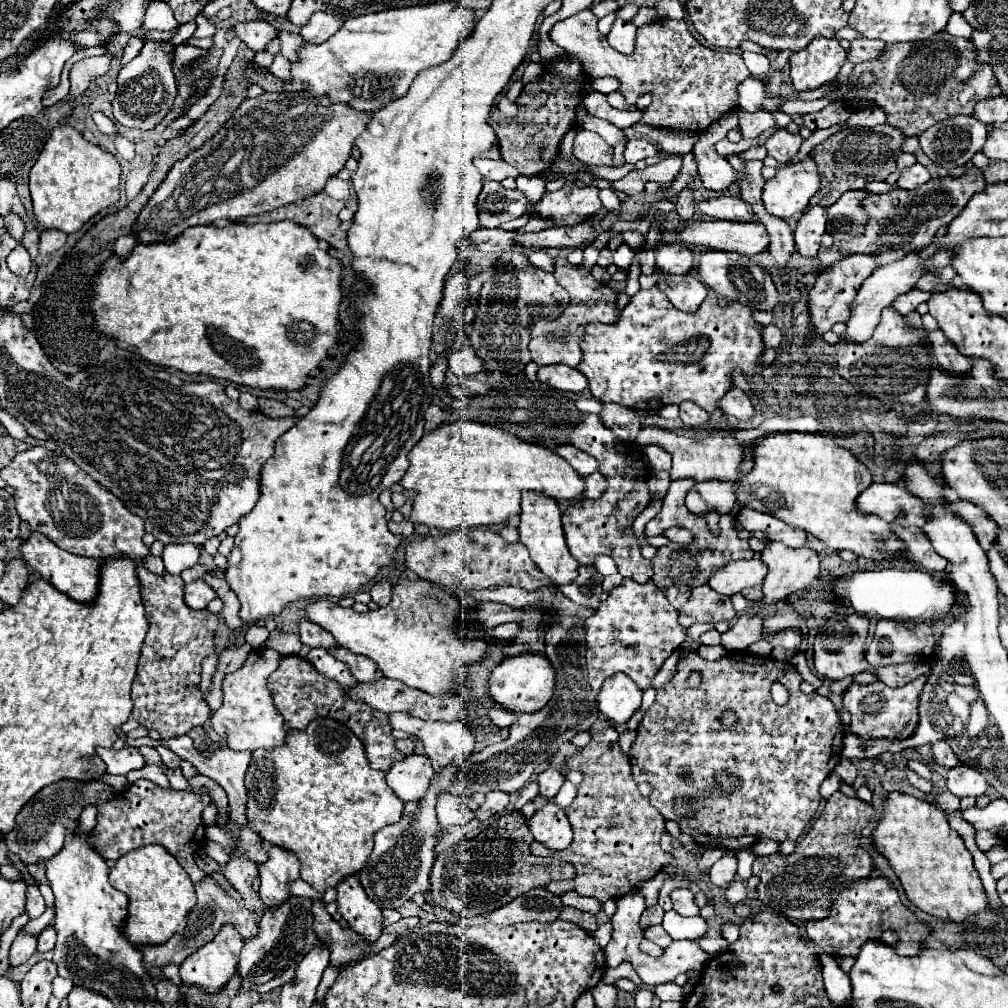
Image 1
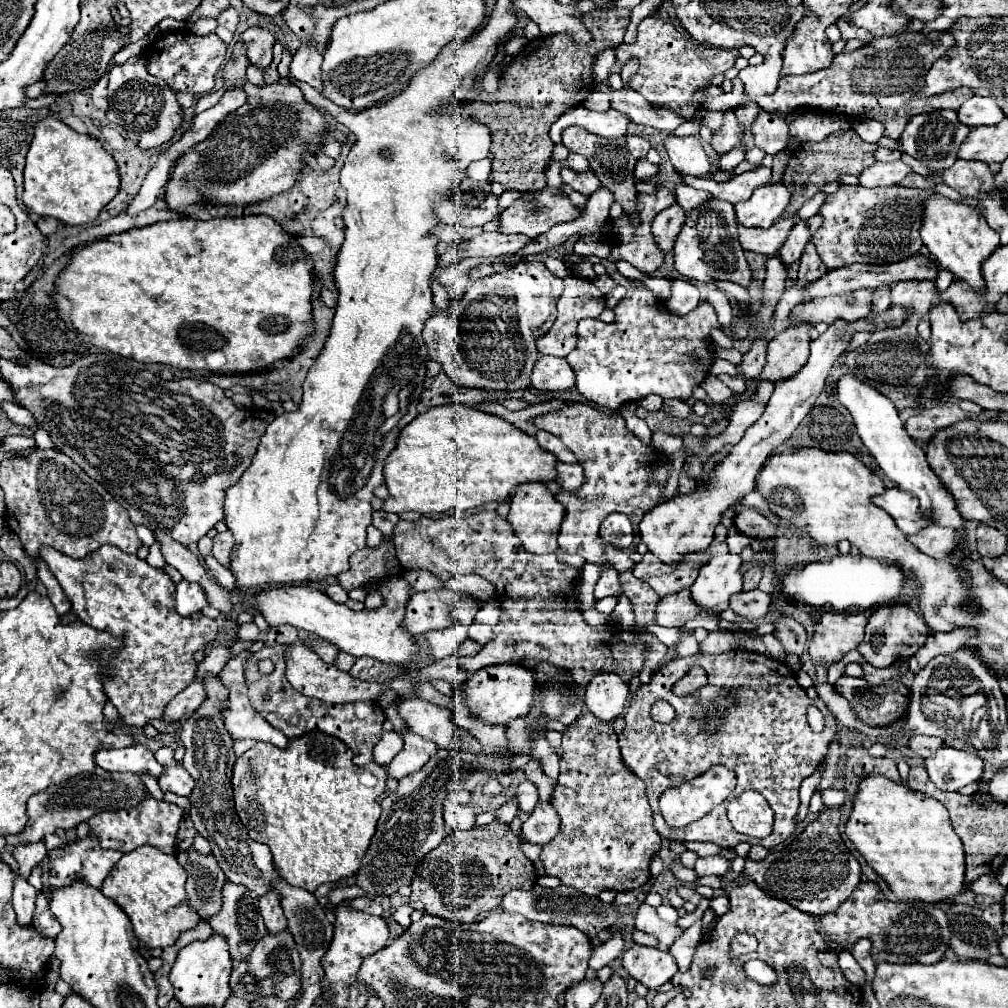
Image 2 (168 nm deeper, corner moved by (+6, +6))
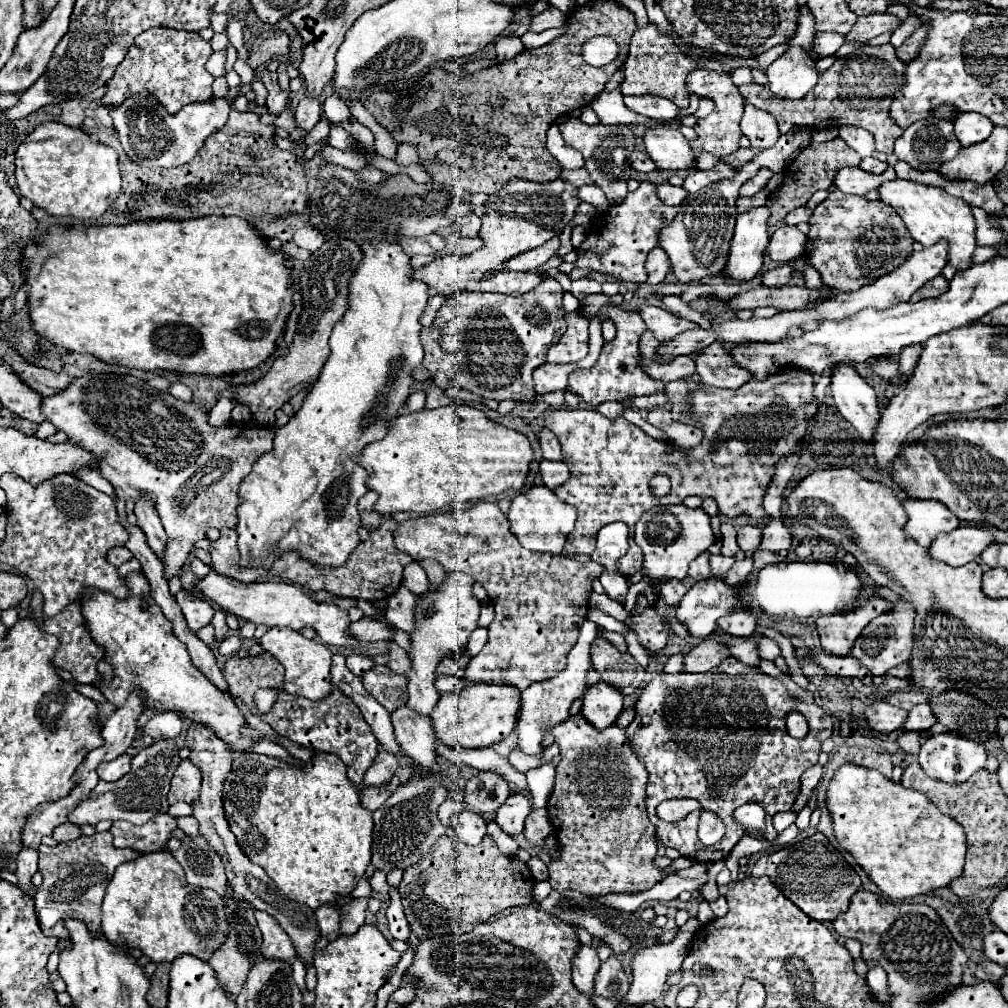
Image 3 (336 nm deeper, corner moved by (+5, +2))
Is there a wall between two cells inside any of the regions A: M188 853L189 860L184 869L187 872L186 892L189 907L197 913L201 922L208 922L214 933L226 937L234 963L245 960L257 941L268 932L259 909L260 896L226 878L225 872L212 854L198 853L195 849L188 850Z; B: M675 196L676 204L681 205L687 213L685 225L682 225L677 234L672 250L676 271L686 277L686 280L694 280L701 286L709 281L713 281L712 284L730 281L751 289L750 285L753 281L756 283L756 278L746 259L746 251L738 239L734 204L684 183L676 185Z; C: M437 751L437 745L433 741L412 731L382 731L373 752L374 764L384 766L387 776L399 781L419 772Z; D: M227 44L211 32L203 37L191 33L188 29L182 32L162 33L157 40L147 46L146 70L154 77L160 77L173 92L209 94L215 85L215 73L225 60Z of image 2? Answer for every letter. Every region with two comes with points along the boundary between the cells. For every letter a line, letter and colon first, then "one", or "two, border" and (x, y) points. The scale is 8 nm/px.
A: two, border (226, 878), (221, 887), (221, 904), (208, 922)
B: two, border (715, 198), (704, 201), (687, 214)
C: two, border (400, 733), (403, 746), (384, 766)
D: one

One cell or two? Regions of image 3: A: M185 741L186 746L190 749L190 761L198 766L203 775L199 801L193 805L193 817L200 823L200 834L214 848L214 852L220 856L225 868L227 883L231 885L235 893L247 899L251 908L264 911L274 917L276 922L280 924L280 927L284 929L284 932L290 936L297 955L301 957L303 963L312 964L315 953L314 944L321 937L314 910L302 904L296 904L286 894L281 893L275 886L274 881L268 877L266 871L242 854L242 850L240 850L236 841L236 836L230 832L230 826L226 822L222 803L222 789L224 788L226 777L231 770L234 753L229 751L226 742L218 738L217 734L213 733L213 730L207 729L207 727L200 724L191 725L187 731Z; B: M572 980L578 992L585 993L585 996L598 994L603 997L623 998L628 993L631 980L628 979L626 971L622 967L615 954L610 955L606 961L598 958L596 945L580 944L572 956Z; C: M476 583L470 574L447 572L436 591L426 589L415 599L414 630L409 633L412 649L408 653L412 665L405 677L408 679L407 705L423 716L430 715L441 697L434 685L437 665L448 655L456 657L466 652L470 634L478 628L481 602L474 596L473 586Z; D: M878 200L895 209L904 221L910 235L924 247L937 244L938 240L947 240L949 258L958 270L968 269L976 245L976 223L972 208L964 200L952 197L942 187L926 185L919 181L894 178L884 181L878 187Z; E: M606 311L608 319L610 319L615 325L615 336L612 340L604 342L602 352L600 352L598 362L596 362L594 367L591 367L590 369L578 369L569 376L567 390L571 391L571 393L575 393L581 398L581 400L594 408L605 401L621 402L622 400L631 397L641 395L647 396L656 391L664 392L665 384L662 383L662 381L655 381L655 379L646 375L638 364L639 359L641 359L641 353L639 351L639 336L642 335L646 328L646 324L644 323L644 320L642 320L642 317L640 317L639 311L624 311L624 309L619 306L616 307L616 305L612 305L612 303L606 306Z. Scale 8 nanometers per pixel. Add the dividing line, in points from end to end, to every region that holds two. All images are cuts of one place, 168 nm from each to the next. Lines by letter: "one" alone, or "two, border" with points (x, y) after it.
A: one
B: two, border (600, 962), (593, 977), (595, 993)
C: one
D: one
E: one

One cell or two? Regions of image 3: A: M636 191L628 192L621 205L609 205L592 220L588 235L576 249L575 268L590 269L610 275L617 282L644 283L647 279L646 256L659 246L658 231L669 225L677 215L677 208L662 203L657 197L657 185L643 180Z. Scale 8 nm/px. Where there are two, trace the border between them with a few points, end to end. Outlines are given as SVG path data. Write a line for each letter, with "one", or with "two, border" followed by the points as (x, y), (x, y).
A: one

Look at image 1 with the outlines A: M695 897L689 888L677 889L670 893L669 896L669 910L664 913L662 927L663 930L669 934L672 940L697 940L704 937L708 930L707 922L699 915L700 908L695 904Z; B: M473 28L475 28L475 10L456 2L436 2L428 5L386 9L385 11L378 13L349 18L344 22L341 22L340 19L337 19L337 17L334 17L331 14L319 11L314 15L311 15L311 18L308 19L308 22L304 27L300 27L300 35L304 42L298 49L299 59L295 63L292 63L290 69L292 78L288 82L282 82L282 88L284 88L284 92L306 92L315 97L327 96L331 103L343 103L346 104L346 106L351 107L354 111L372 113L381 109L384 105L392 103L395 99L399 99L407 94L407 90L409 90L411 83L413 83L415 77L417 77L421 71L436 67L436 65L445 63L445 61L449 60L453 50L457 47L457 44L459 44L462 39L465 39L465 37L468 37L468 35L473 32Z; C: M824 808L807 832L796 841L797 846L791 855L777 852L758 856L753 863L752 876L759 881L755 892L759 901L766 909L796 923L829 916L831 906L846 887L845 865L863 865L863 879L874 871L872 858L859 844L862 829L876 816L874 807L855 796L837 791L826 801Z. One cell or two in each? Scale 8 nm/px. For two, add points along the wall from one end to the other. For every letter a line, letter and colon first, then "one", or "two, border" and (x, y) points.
A: two, border (670, 907), (686, 916), (698, 915)
B: two, border (342, 22), (341, 26), (322, 42), (318, 44), (303, 42)
C: one

